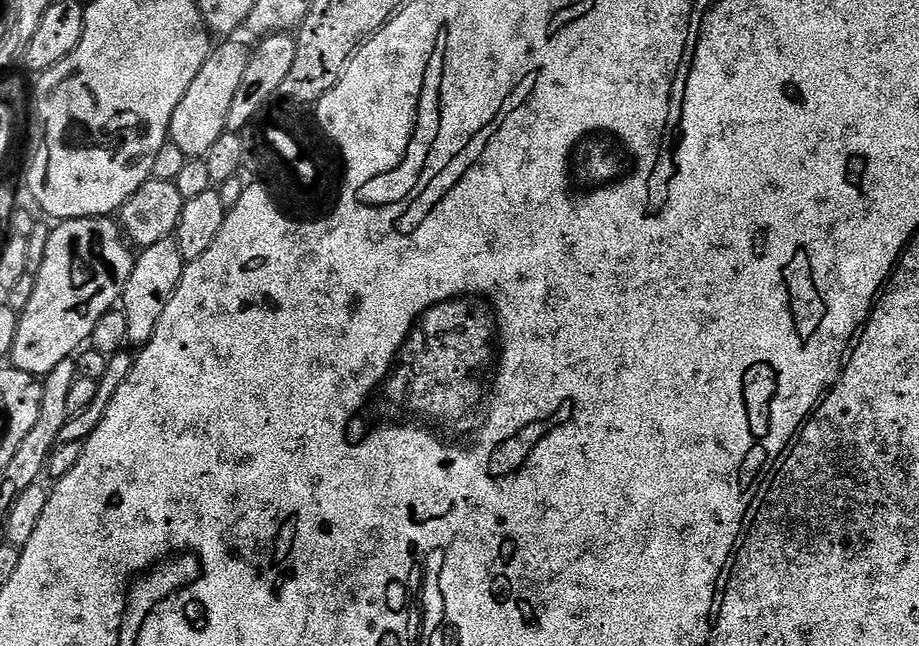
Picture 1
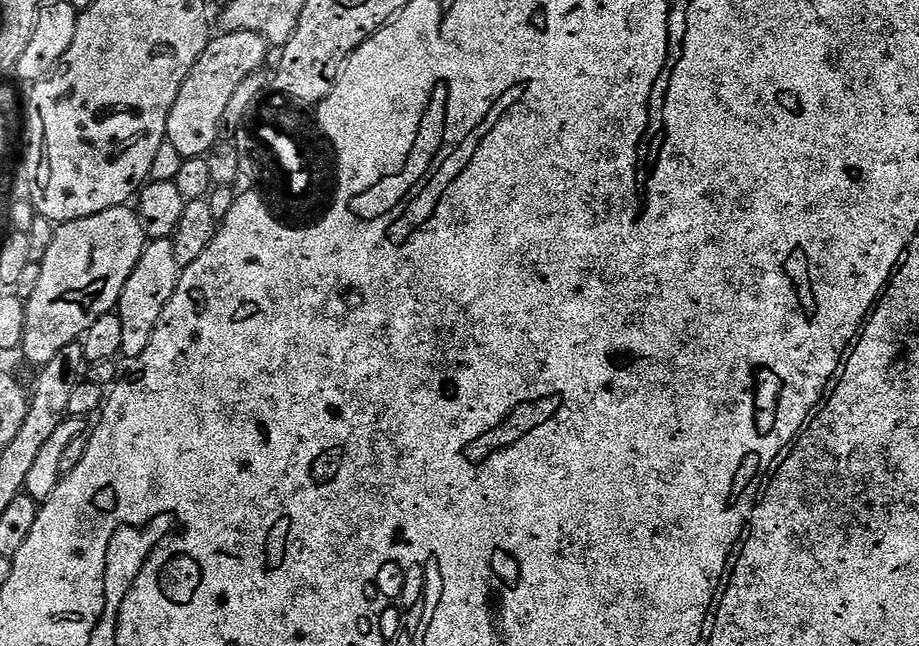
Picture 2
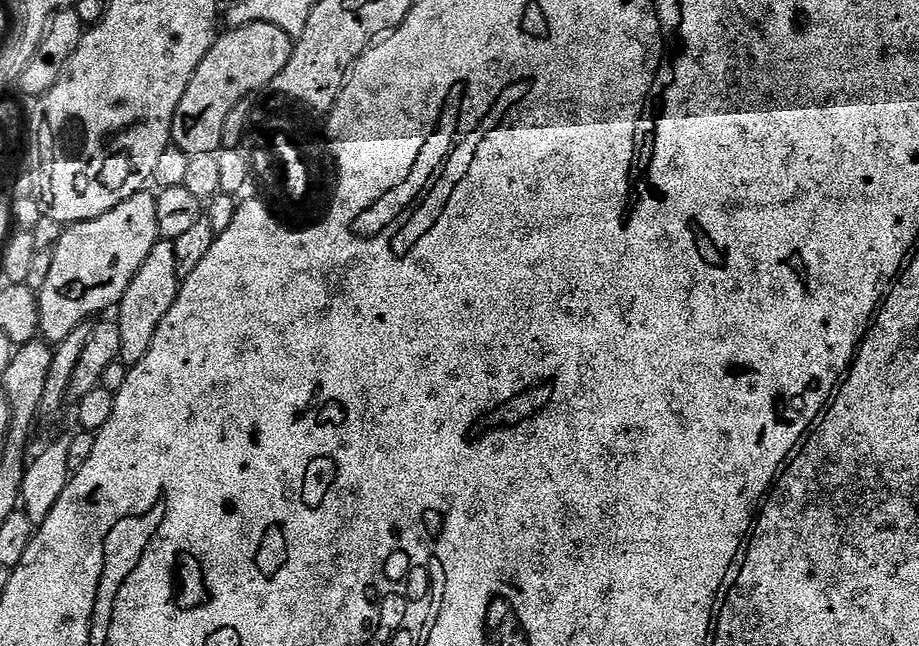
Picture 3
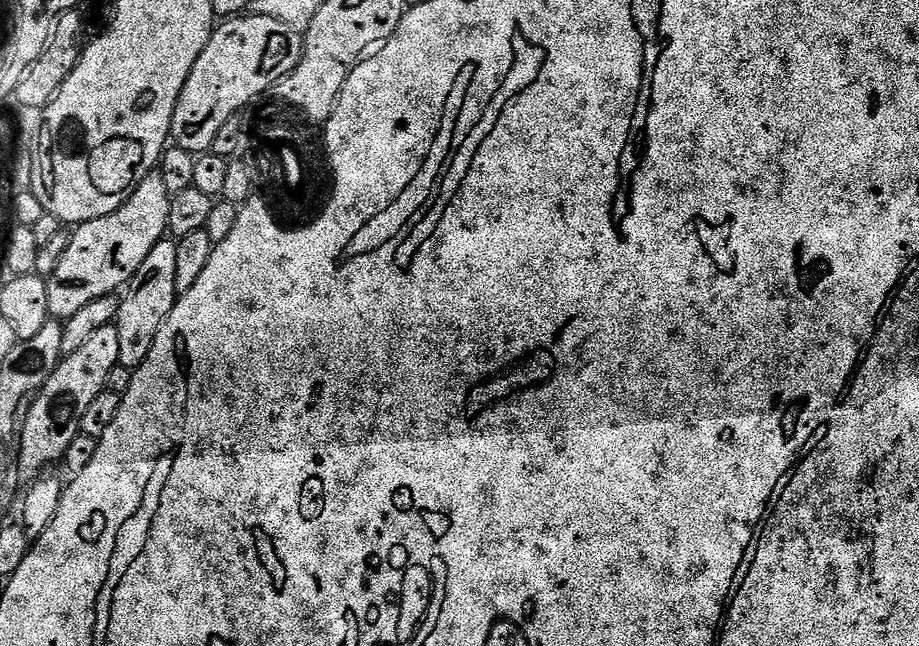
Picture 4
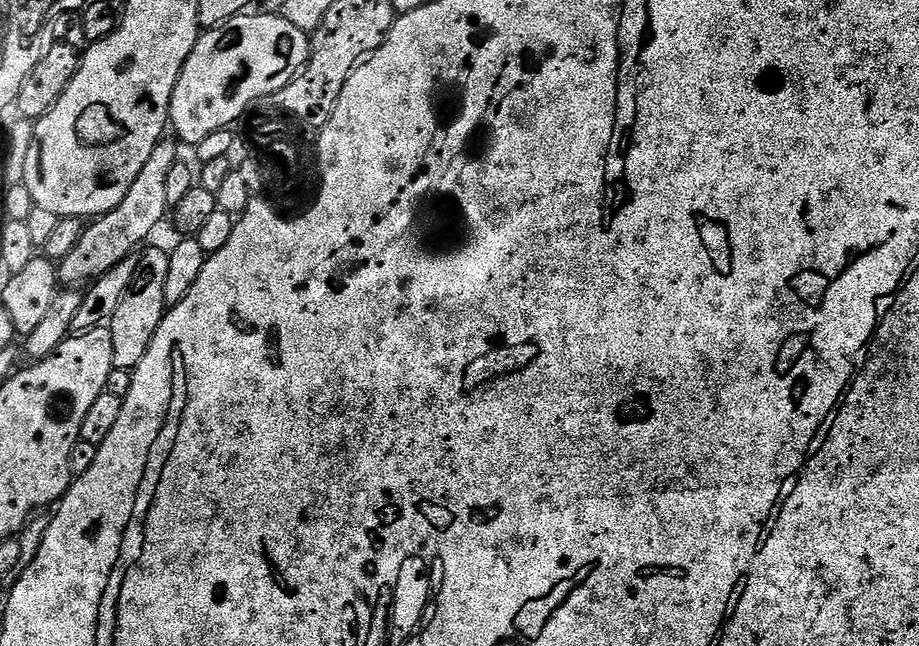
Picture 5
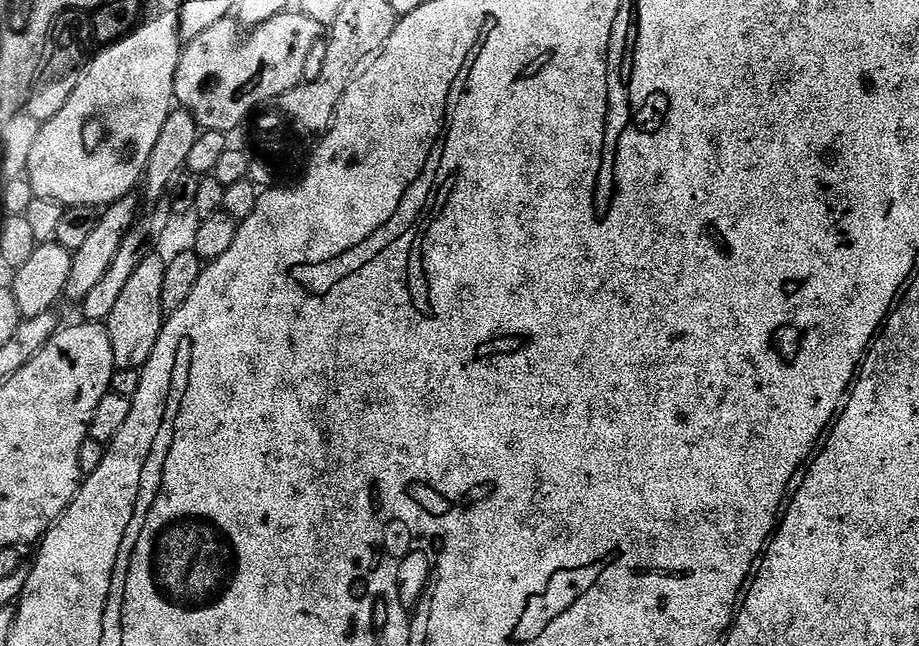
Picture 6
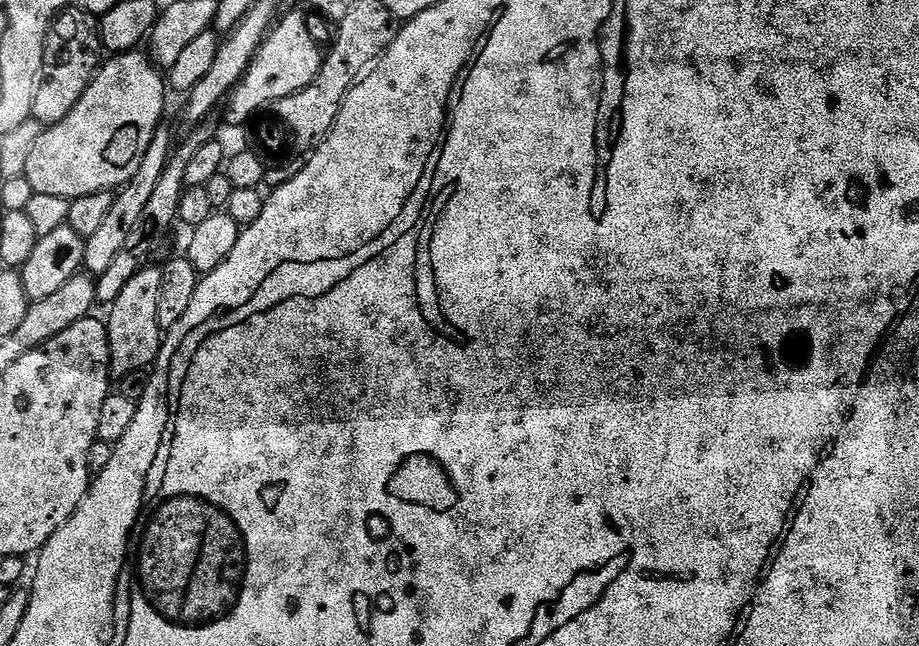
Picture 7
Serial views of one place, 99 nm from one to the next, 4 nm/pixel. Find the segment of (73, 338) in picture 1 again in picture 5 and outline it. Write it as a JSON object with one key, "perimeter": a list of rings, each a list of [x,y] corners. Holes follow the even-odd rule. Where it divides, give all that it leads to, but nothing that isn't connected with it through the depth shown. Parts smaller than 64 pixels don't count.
{"perimeter":[[[171,139],[161,140],[154,154],[150,154],[150,162],[142,166],[142,174],[138,174],[138,182],[130,186],[130,194],[122,198],[122,202],[114,211],[95,217],[85,227],[84,236],[78,246],[74,246],[74,250],[70,250],[70,254],[66,254],[66,258],[59,261],[61,285],[87,286],[99,280],[101,276],[114,270],[114,266],[118,266],[126,257],[133,255],[140,243],[148,242],[154,226],[169,215],[166,182],[170,179],[170,170],[174,170],[174,162],[178,159],[177,141]]]}

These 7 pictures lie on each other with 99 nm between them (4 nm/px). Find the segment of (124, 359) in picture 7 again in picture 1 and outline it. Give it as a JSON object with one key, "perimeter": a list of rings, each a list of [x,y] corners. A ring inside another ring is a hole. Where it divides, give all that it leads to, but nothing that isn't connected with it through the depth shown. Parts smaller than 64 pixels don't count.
{"perimeter":[[[172,238],[154,242],[154,246],[143,249],[135,257],[132,273],[126,282],[122,297],[122,310],[126,314],[129,345],[143,346],[150,342],[170,298],[174,298],[176,288],[180,285],[185,263],[175,239]]]}

